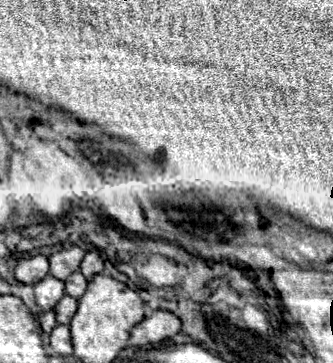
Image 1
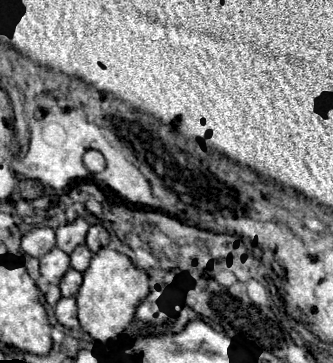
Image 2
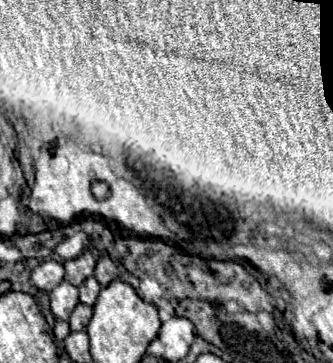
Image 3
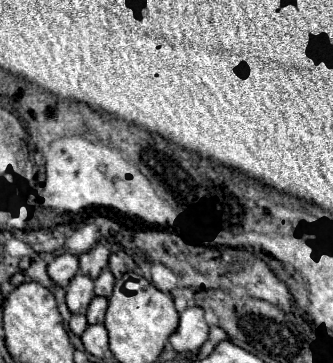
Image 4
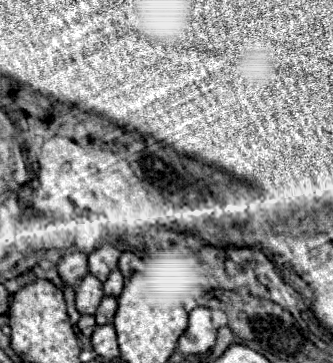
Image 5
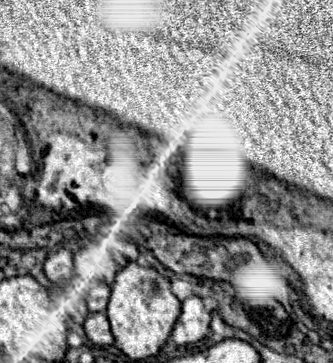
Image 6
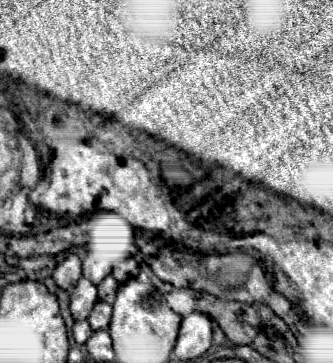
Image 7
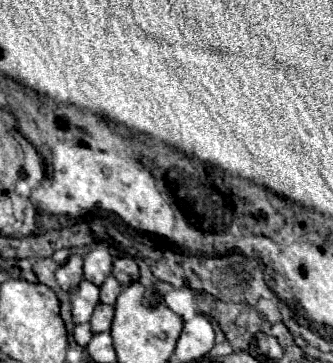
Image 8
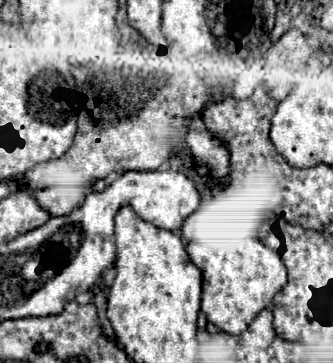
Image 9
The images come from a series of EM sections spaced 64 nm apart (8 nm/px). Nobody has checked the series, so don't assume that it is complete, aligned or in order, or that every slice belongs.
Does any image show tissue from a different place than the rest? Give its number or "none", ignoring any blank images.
9

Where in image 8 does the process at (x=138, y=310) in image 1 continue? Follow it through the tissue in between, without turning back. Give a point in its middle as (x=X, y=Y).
(x=145, y=332)

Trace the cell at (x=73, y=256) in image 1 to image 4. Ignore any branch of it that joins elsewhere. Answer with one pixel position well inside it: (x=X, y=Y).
(x=92, y=263)

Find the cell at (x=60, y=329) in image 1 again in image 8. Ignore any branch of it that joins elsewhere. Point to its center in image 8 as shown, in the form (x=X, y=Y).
(x=101, y=349)

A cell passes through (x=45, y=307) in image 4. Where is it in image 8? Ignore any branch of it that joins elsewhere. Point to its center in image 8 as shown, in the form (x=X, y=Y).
(x=29, y=328)

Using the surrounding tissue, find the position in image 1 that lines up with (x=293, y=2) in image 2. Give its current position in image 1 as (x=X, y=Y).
(x=271, y=29)

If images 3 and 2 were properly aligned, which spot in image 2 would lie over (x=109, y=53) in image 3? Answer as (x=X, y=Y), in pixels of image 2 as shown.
(x=119, y=27)

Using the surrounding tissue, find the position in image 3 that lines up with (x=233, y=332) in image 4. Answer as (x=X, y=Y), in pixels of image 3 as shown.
(x=217, y=345)

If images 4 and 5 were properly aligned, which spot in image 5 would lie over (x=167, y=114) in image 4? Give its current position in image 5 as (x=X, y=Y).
(x=159, y=115)

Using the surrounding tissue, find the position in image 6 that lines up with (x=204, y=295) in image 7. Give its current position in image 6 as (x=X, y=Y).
(x=204, y=282)

